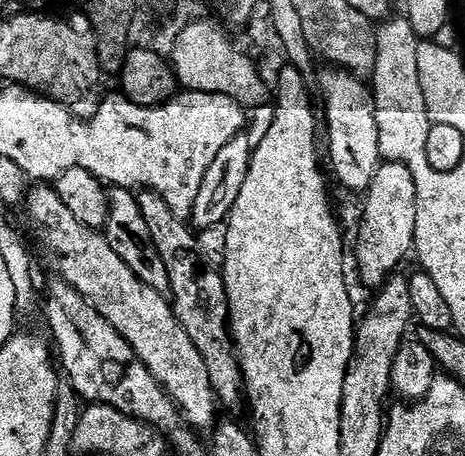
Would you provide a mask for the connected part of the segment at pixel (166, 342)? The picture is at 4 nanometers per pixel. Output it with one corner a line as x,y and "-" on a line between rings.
35,184
28,189
26,210
31,234
48,264
55,269
54,273
77,288
77,292
81,292
81,296
85,296
89,304
125,336
136,358
153,372
163,391
175,401
184,421
196,431
210,431
217,422
217,399
209,384
209,372
205,369
205,360
201,360
201,352
197,352
197,344
193,344
189,332
181,328
168,295
141,281
129,264
109,248
100,231
90,230
65,208
61,196
57,196
50,185

